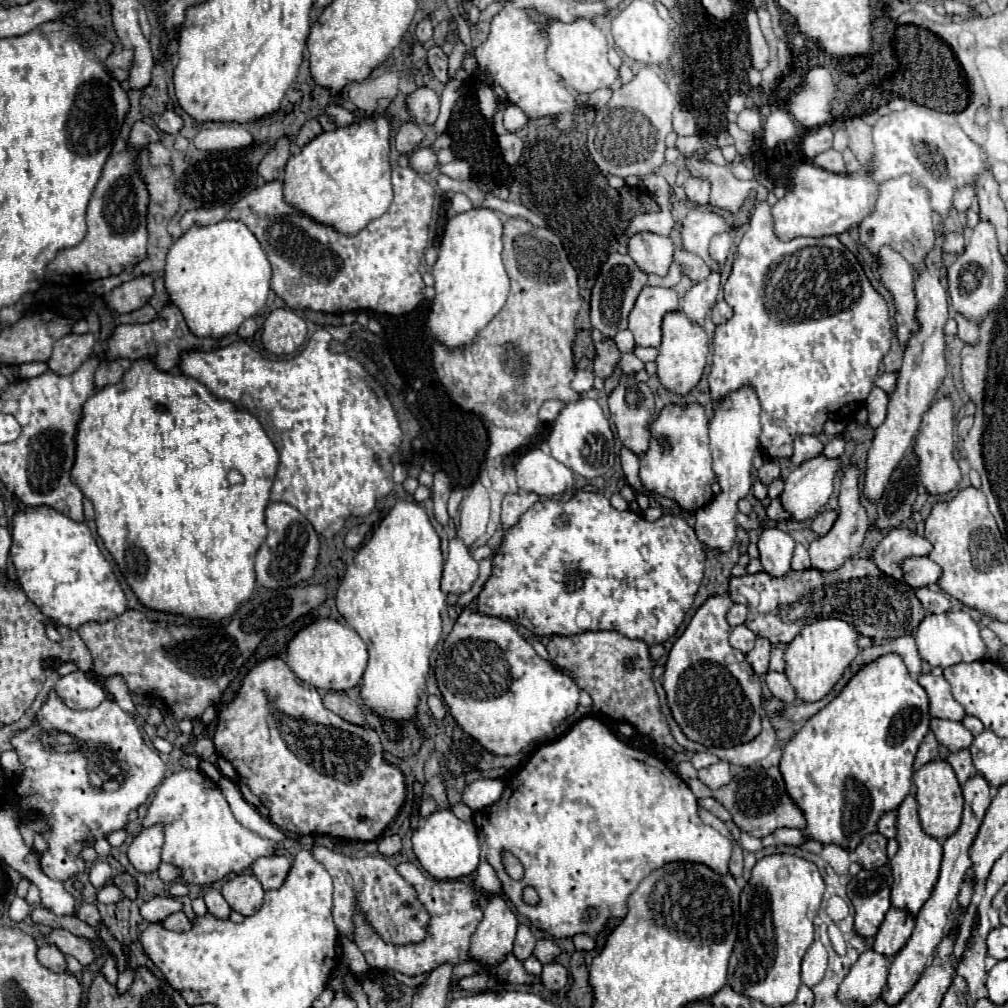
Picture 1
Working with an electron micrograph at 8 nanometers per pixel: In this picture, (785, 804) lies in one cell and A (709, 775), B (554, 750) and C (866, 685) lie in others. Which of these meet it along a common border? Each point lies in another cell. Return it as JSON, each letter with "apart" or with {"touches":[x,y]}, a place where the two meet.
{"A":{"touches":[711,787]},"B":{"touches":[691,790]},"C":{"touches":[790,796]}}

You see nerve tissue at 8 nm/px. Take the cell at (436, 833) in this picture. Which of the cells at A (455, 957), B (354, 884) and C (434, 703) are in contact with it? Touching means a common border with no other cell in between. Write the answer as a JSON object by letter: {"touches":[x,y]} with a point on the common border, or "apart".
{"A":{"touches":[438,878]},"B":"apart","C":"apart"}

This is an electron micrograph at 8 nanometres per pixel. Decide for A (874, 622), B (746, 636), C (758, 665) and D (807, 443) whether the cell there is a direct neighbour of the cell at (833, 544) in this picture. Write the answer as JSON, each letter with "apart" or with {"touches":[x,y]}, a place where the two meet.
{"A":{"touches":[834,569]},"B":"apart","C":"apart","D":"apart"}

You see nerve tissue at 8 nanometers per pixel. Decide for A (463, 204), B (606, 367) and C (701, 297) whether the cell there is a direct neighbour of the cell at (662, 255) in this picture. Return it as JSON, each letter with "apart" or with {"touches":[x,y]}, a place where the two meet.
{"A":"apart","B":"apart","C":"apart"}

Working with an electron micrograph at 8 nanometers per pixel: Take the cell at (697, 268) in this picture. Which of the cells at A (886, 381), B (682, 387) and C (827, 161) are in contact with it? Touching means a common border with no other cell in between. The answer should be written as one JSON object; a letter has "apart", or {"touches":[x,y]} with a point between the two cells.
{"A":"apart","B":"apart","C":"apart"}

